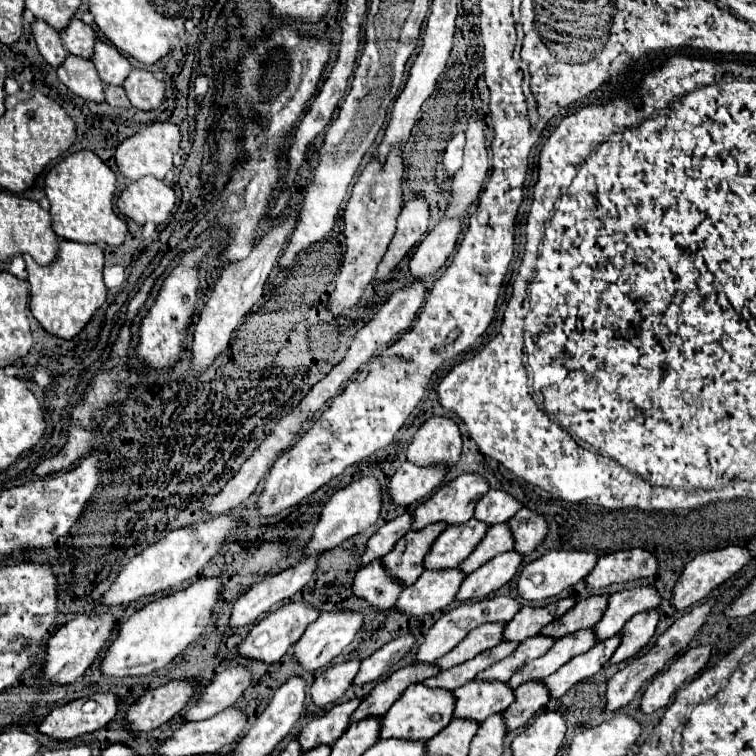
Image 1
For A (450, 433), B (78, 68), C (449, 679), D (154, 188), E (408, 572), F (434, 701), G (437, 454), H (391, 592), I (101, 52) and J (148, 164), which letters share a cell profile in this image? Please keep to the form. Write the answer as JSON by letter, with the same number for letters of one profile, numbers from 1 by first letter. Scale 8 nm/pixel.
{"A":1,"B":2,"C":3,"D":4,"E":5,"F":6,"G":1,"H":7,"I":8,"J":9}

